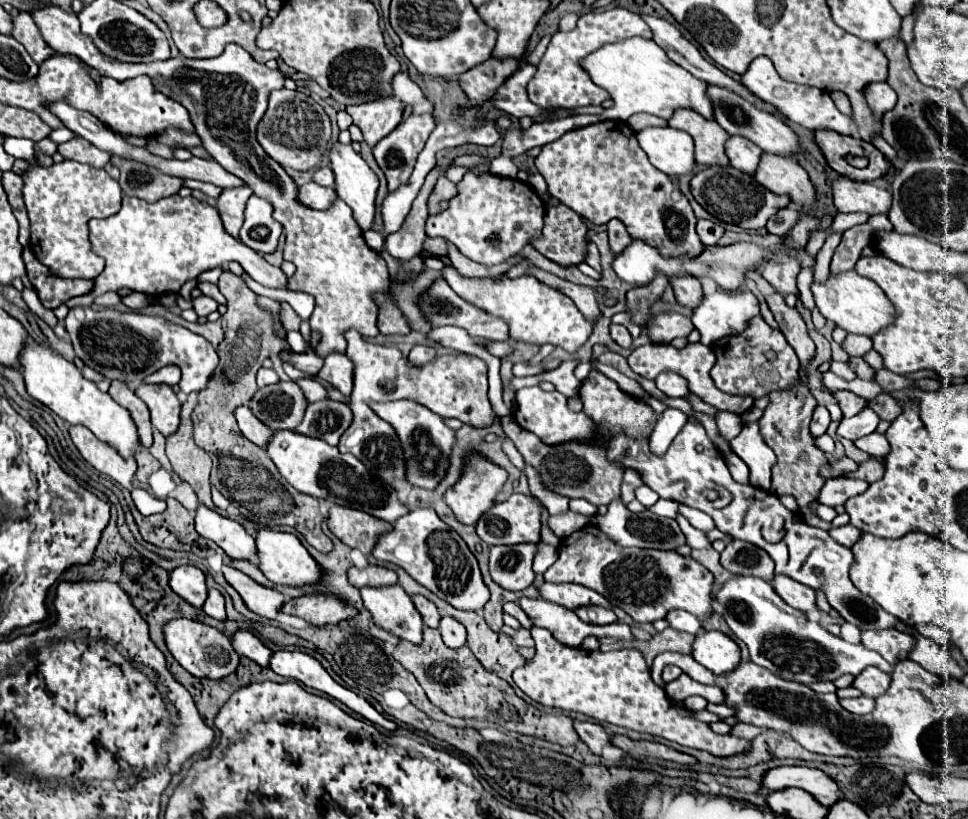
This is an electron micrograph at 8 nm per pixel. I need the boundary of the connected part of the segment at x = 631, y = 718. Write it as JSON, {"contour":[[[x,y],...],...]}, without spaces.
{"contour":[[[532,627],[530,633],[536,641],[536,657],[524,667],[516,669],[512,673],[512,679],[530,699],[538,701],[540,705],[562,711],[576,711],[596,721],[608,721],[640,733],[658,735],[686,747],[710,751],[720,757],[748,749],[748,739],[738,739],[734,735],[716,735],[708,723],[700,723],[686,711],[672,707],[666,699],[664,689],[652,681],[640,651],[584,651],[580,647],[566,647],[558,643],[546,629]]]}

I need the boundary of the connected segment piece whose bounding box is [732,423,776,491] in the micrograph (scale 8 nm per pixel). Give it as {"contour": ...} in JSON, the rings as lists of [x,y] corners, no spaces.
{"contour":[[[746,423],[736,439],[732,439],[734,453],[750,467],[750,483],[764,491],[770,489],[770,469],[776,463],[776,455],[764,443],[758,423]]]}

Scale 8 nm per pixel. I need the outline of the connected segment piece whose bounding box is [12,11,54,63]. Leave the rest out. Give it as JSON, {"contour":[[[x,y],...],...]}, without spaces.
{"contour":[[[20,11],[16,17],[14,17],[14,31],[12,31],[12,37],[16,41],[20,41],[26,51],[30,53],[30,57],[36,61],[36,63],[42,63],[44,59],[48,59],[54,51],[48,47],[48,43],[44,43],[36,23],[32,21],[32,17],[26,13],[26,11]]]}

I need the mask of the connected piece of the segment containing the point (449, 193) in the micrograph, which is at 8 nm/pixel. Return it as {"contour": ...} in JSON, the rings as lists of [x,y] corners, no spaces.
{"contour":[[[440,177],[428,199],[429,215],[436,215],[436,209],[440,208],[440,201],[450,201],[454,195],[456,195],[456,185],[450,183],[446,177]]]}

